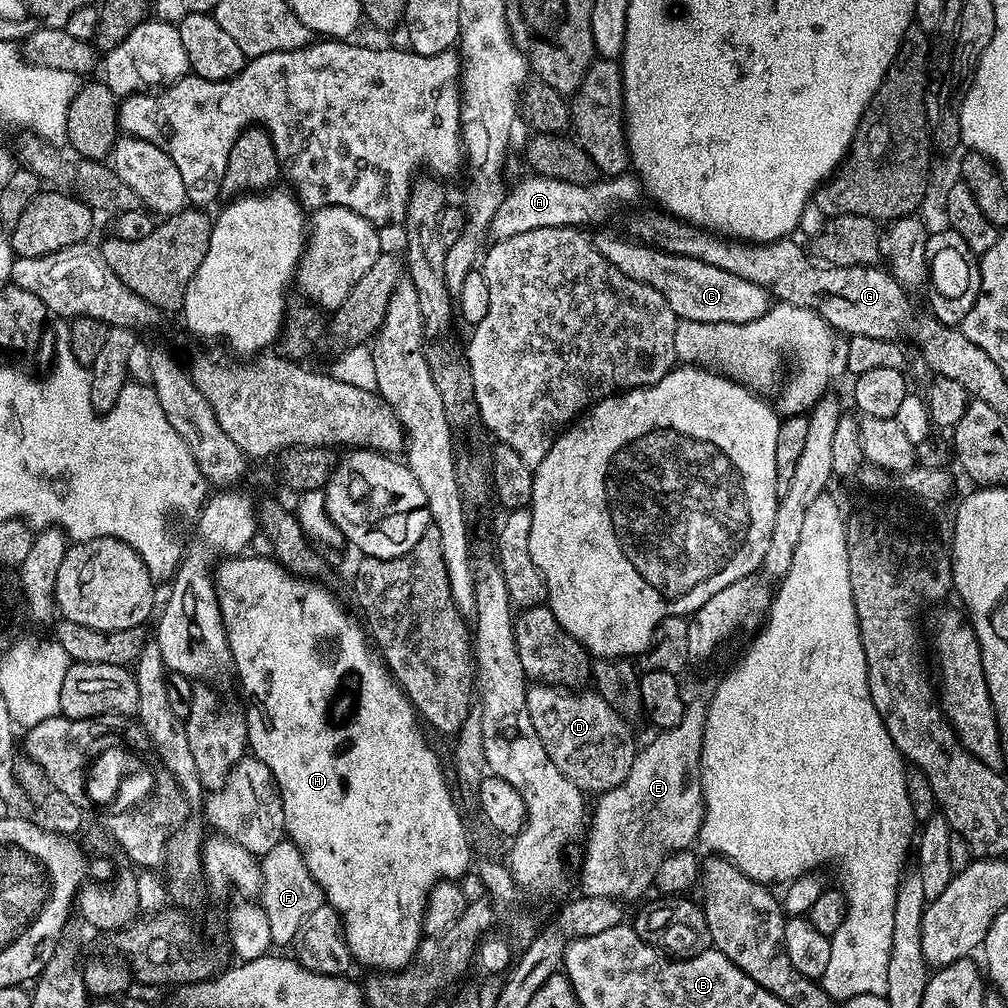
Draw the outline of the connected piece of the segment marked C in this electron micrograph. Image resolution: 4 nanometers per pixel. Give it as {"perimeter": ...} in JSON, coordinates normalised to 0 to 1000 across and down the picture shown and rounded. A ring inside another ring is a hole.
{"perimeter":[[[599,230],[595,235],[590,235],[589,241],[612,270],[621,272],[621,276],[629,276],[629,280],[653,288],[653,292],[661,296],[665,308],[669,308],[675,317],[735,321],[748,319],[762,310],[764,292],[756,284],[742,280],[740,276],[722,272],[720,268],[712,268],[712,264],[700,264],[700,260],[677,256],[673,252],[661,252],[657,248],[635,241],[630,236],[622,237],[618,238],[615,234],[606,234]]]}

